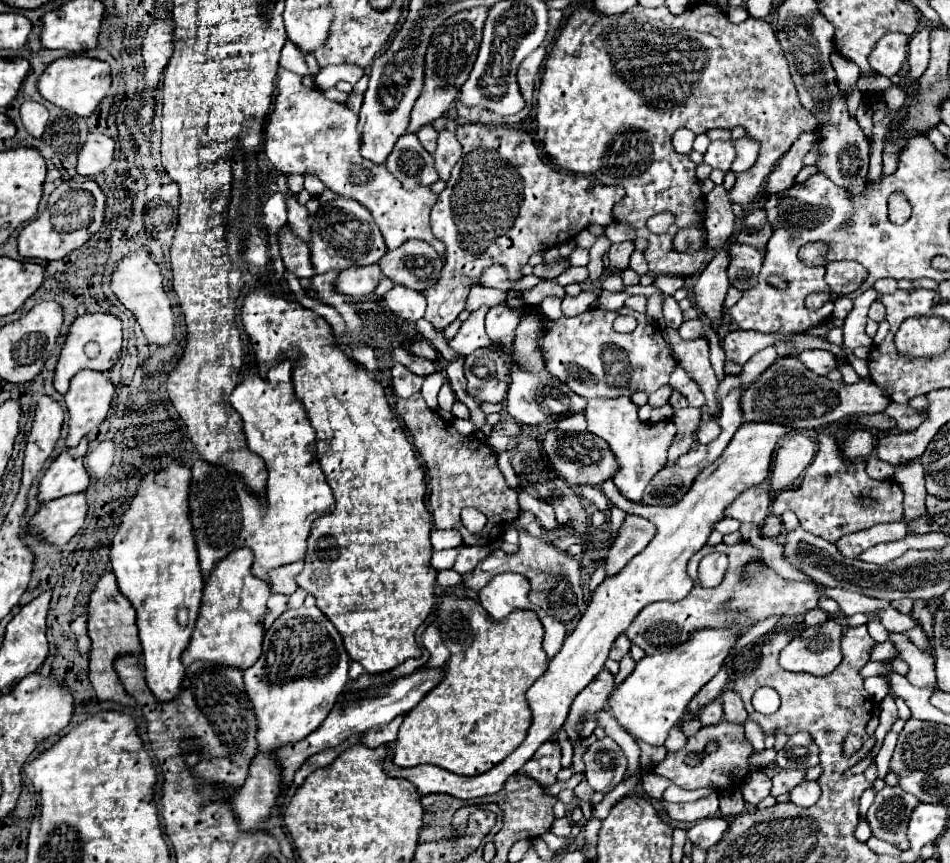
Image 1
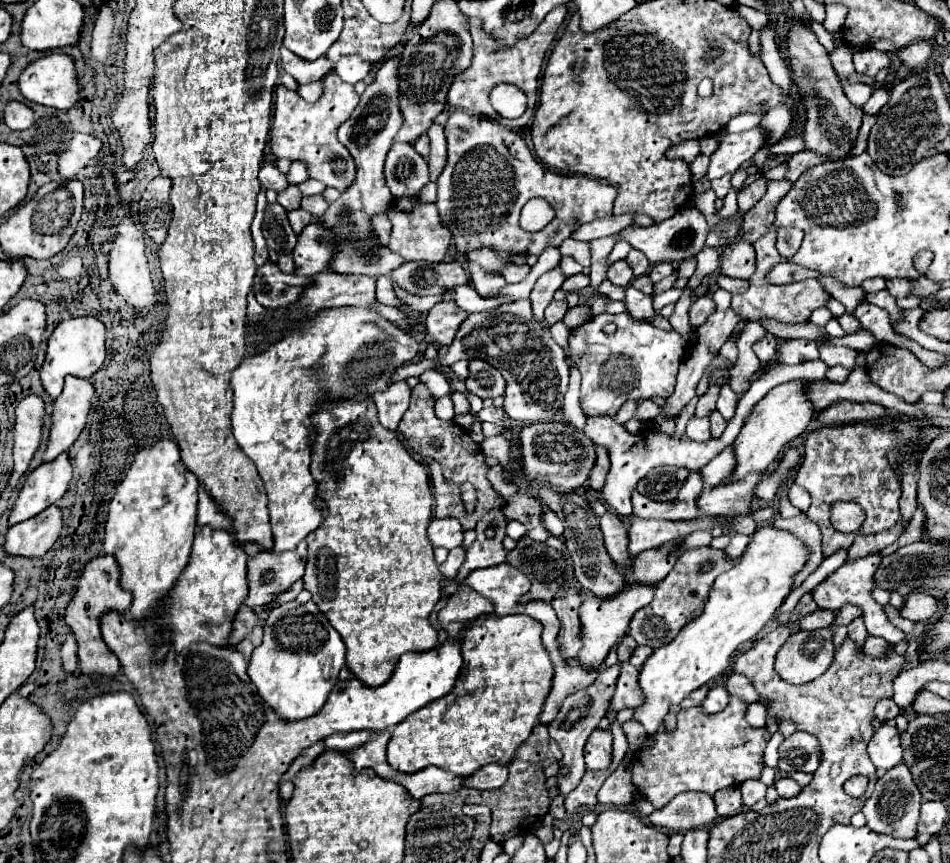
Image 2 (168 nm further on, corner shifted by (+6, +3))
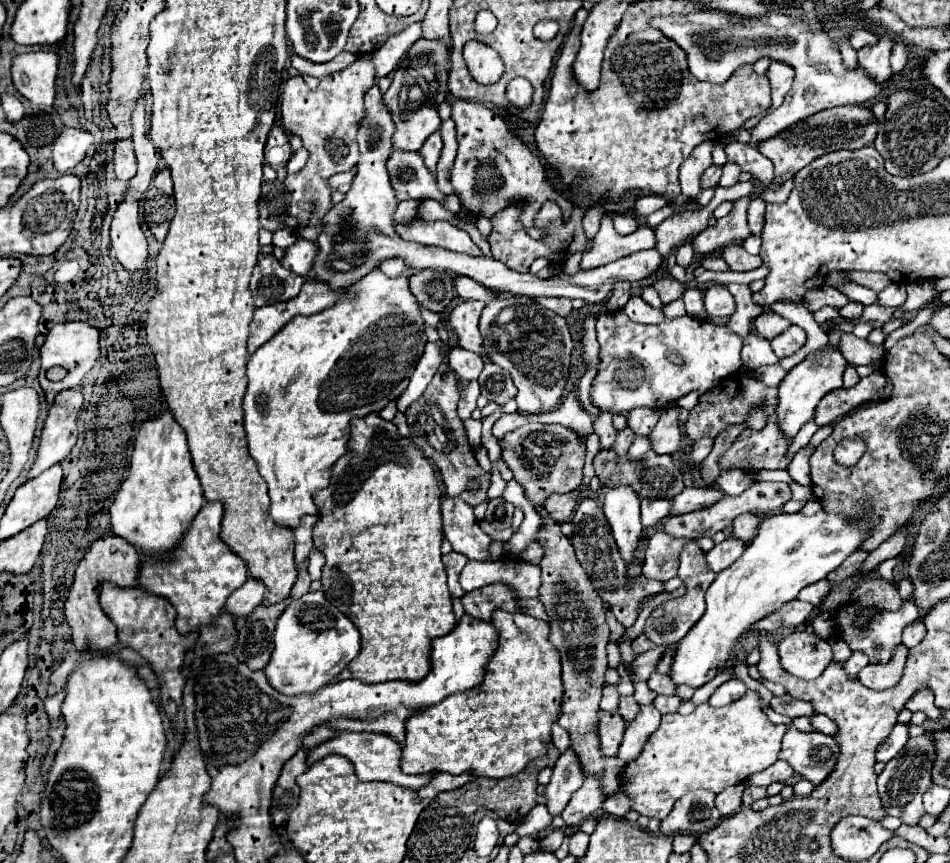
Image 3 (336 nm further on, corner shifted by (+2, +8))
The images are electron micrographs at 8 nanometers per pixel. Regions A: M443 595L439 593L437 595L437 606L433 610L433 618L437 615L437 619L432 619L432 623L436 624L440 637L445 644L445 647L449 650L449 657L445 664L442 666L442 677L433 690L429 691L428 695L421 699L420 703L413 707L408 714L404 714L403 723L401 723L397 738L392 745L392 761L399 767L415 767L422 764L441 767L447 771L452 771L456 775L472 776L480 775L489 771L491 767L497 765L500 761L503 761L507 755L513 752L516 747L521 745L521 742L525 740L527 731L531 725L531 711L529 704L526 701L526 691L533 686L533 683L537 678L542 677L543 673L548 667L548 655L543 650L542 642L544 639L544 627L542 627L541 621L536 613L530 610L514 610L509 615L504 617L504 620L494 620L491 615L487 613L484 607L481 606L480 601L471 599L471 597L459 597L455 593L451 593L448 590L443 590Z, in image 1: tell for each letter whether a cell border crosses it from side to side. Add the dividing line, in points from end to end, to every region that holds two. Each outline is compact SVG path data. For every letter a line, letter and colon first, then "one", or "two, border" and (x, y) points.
A: one

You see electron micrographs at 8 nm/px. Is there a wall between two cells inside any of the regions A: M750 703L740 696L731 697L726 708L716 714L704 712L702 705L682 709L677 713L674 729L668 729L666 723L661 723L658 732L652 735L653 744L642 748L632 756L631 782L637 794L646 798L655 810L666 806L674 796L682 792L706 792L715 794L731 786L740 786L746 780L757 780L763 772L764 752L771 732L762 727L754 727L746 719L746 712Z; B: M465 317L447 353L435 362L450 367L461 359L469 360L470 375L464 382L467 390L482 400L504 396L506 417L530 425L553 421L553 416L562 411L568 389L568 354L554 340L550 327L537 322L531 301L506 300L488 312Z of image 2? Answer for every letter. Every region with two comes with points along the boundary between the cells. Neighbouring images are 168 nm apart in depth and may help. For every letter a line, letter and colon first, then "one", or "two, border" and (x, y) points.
A: one
B: two, border (469, 360), (477, 358), (484, 359), (490, 363), (505, 381), (504, 395)

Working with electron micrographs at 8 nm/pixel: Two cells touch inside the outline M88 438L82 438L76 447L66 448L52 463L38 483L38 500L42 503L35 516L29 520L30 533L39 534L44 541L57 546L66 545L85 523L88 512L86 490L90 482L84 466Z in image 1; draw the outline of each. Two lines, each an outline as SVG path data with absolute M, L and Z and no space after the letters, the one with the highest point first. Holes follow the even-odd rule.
M82 438L76 447L66 448L52 463L38 483L38 500L48 502L69 494L86 492L90 482L84 466L88 438Z
M84 491L64 497L42 502L35 516L29 520L30 533L39 534L44 541L57 546L66 545L76 535L85 523L88 512L87 494Z

